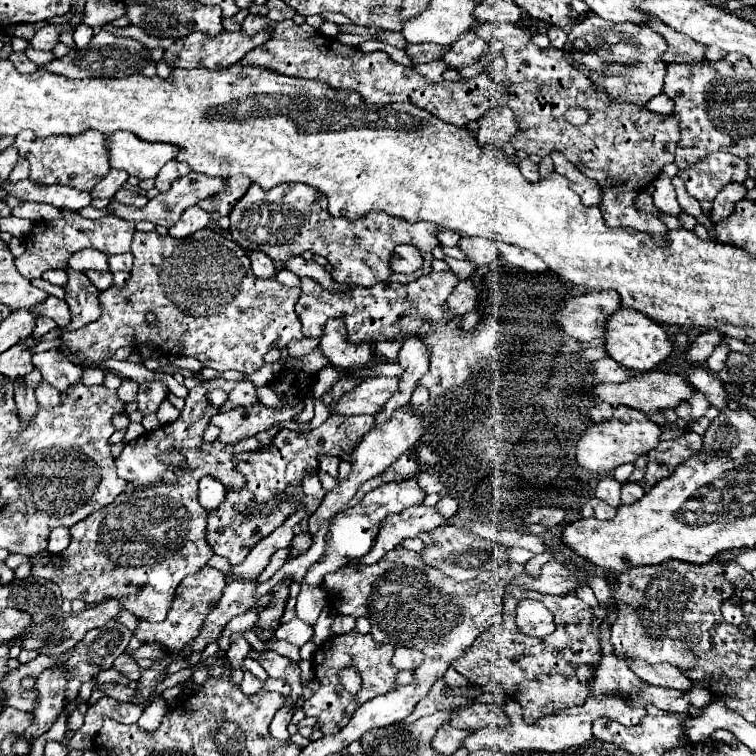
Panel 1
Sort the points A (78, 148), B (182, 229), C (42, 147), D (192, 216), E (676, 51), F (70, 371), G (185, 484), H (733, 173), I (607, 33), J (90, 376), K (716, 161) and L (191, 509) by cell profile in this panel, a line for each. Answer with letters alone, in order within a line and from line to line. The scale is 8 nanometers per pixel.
A C
B D
E
F
G L
H K
I
J

